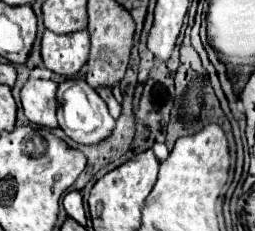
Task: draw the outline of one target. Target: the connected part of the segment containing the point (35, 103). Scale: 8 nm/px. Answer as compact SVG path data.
M28 79L22 87L22 107L28 121L42 127L58 127L58 83L50 79Z

